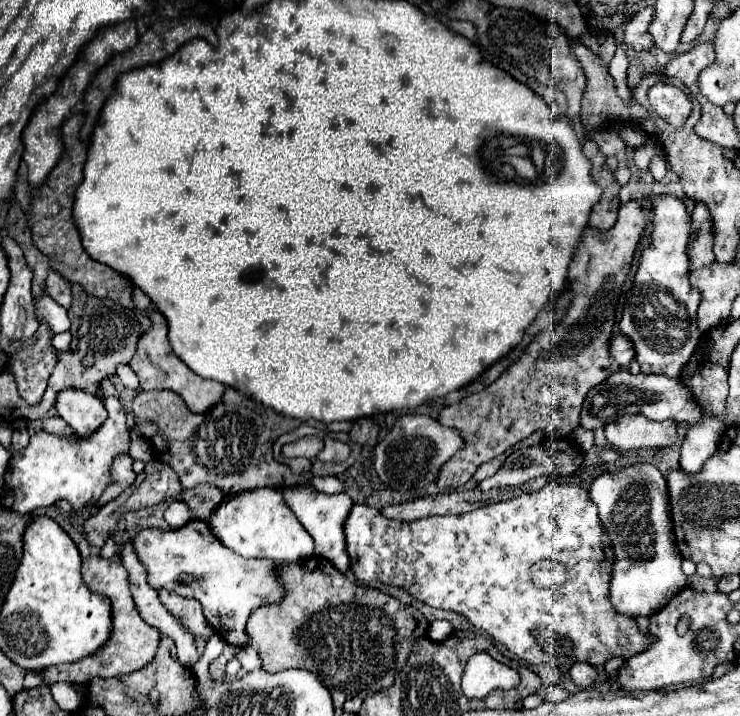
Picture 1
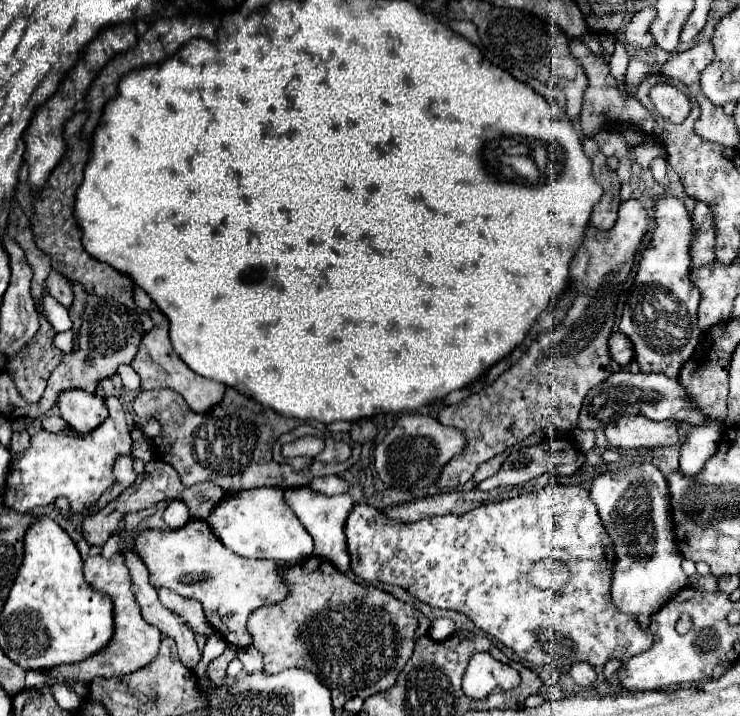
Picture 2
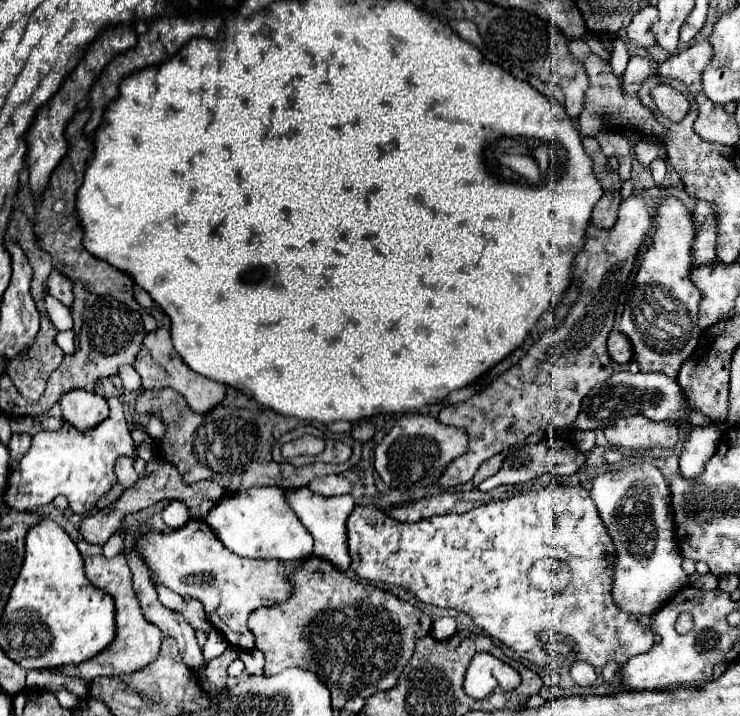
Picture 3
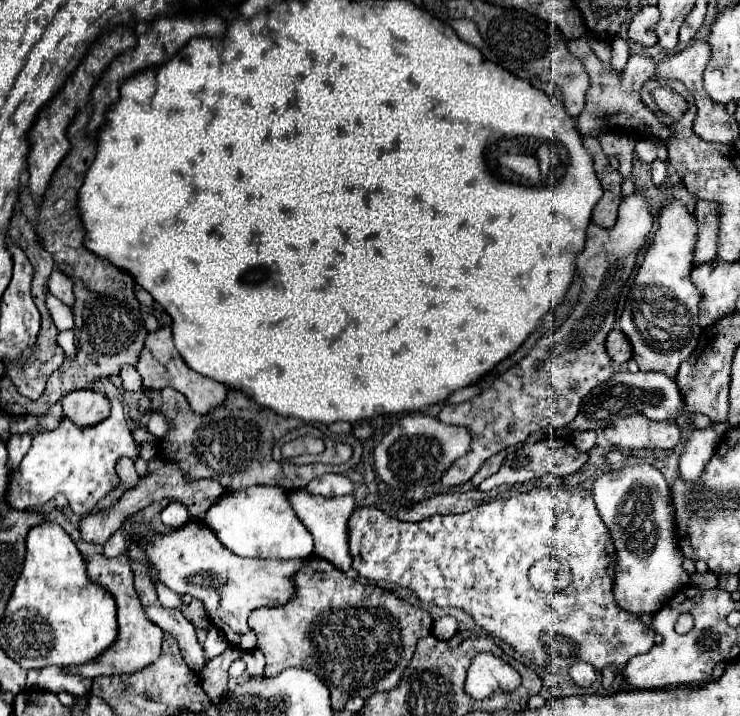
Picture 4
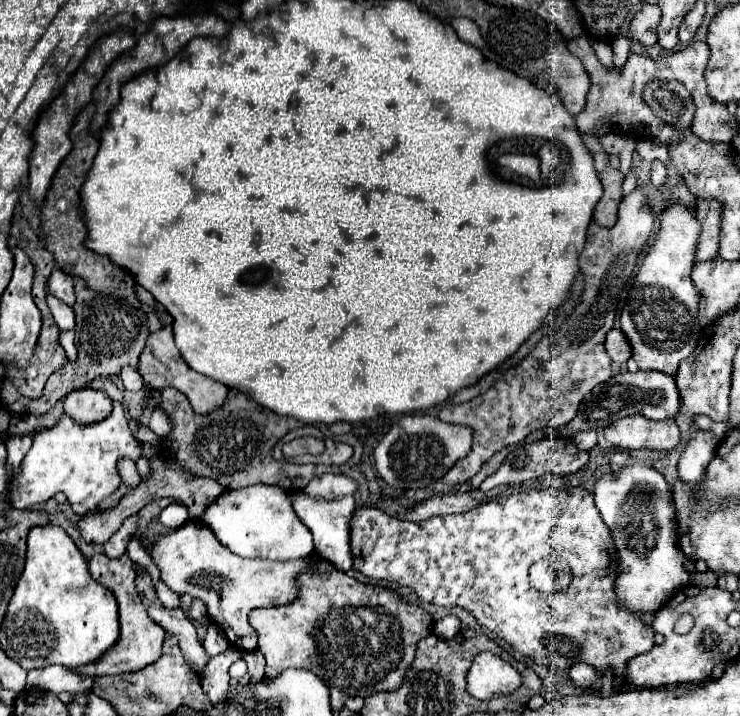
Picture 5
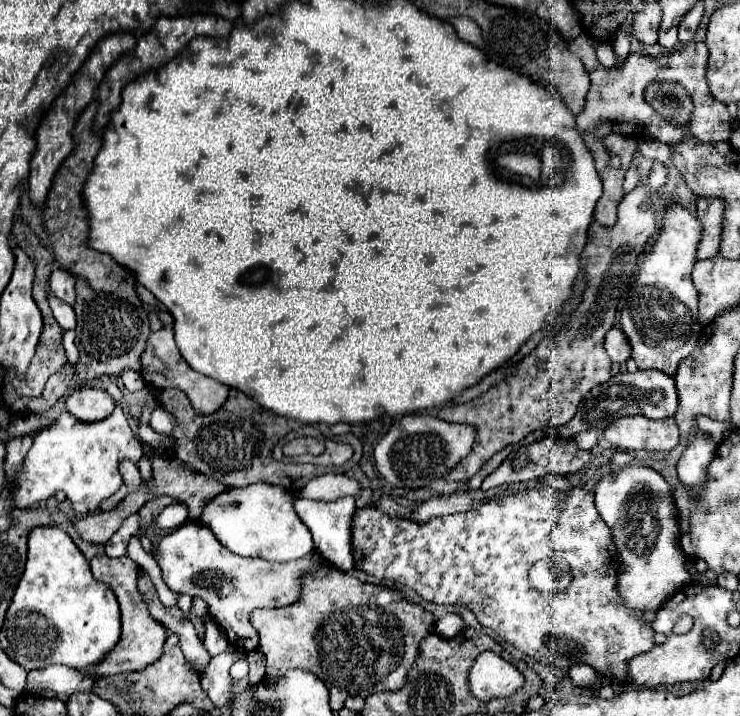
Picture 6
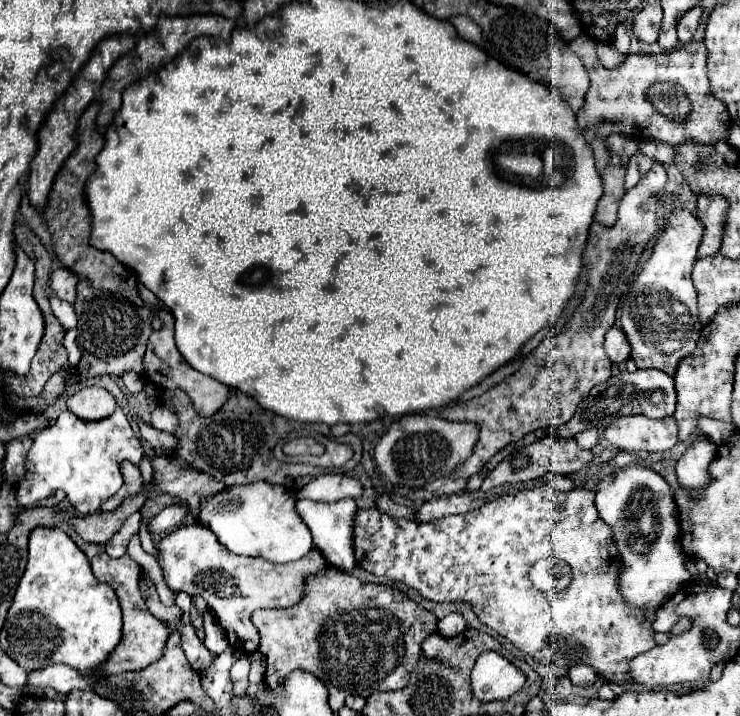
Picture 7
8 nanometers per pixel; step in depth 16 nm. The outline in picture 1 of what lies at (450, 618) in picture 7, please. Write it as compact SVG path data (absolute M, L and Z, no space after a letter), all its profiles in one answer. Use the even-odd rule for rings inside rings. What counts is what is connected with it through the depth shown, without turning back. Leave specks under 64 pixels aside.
M434 620L434 622L430 622L426 636L432 638L432 640L436 640L436 642L440 642L440 640L444 640L450 632L452 632L452 624L450 624L448 620Z

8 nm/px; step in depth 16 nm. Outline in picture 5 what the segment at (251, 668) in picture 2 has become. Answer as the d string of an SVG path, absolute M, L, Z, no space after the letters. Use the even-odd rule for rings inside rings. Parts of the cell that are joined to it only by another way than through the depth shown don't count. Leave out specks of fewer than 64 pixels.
M252 650L252 652L244 652L242 654L244 662L248 664L248 678L256 680L260 676L264 676L264 656L260 650Z

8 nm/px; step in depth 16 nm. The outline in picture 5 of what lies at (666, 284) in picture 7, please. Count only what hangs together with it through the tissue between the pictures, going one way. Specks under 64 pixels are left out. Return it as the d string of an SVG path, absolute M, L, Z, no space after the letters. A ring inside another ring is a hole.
M672 200L672 202L662 210L660 228L658 228L658 232L656 232L656 236L654 236L654 244L650 246L650 250L648 250L648 254L646 254L646 258L644 258L644 262L642 262L638 274L636 274L634 286L632 286L630 292L628 292L624 310L622 310L622 314L620 314L620 330L622 330L622 332L626 334L626 338L630 340L630 344L632 344L632 358L636 360L636 364L638 364L640 370L658 370L658 372L664 372L664 374L668 374L668 376L676 376L676 370L678 370L680 362L682 362L684 358L688 358L690 352L696 348L696 342L698 342L698 336L700 336L700 330L702 330L700 324L696 322L696 318L698 318L698 300L700 300L700 292L696 292L696 286L694 286L692 280L690 280L690 272L692 272L692 266L694 266L694 250L696 250L698 238L700 238L700 224L698 224L698 220L694 218L694 214L688 212L688 208L682 206L680 202L674 202L674 200Z

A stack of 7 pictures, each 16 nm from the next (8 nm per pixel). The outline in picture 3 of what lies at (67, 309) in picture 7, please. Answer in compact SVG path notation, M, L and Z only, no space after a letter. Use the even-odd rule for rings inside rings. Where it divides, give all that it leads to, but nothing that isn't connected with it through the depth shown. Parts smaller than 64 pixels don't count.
M50 294L44 296L44 308L46 308L46 314L48 314L50 322L54 324L56 332L62 332L62 330L70 330L72 328L70 308L66 308L64 304L60 304L54 296L50 296Z

